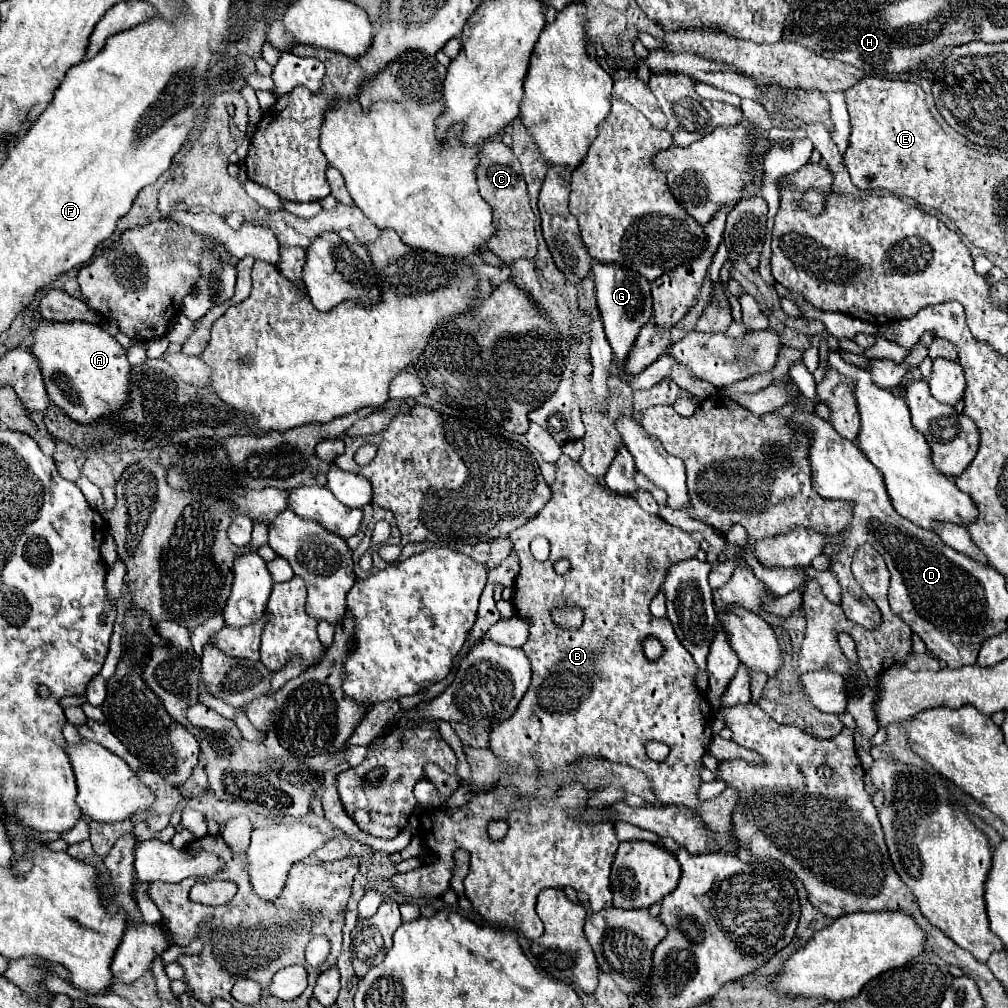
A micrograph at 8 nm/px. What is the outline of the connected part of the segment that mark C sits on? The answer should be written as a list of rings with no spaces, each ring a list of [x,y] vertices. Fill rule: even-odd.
[[[488,139],[482,143],[480,163],[476,165],[476,183],[482,199],[492,207],[494,215],[496,233],[486,241],[486,247],[504,263],[512,263],[522,257],[526,259],[536,257],[538,243],[534,237],[534,213],[530,209],[522,167],[512,149],[506,147],[500,139]]]

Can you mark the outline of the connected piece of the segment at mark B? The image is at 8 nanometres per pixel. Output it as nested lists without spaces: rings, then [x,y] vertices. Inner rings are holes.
[[[562,455],[556,461],[556,469],[556,481],[550,485],[550,501],[532,519],[508,535],[514,545],[512,549],[520,557],[520,573],[516,577],[516,591],[512,601],[518,615],[530,621],[530,637],[522,649],[532,665],[532,683],[516,707],[516,713],[492,731],[490,749],[506,763],[512,763],[516,773],[504,785],[472,795],[466,807],[438,809],[438,813],[436,809],[426,811],[420,817],[418,837],[438,857],[438,863],[426,863],[412,873],[398,873],[390,879],[394,889],[406,899],[440,897],[450,887],[454,851],[458,847],[466,849],[470,851],[470,871],[464,879],[464,891],[472,907],[488,923],[514,929],[528,939],[542,935],[542,923],[536,915],[536,897],[546,887],[562,889],[570,885],[576,891],[586,891],[590,895],[592,911],[612,907],[608,877],[614,853],[618,849],[614,827],[612,823],[584,825],[574,821],[568,813],[586,809],[590,791],[580,783],[556,783],[556,779],[562,777],[564,767],[576,763],[580,757],[604,757],[608,761],[624,763],[642,771],[652,781],[652,791],[660,805],[684,805],[700,815],[706,831],[710,833],[708,837],[716,843],[718,851],[732,851],[738,843],[732,831],[732,813],[738,803],[738,791],[726,789],[712,801],[702,801],[698,797],[702,783],[702,755],[708,751],[708,743],[712,739],[712,717],[706,709],[712,707],[694,685],[696,663],[678,641],[670,621],[666,617],[654,617],[648,609],[652,597],[660,591],[670,565],[696,557],[700,543],[696,543],[690,533],[668,525],[656,515],[646,513],[632,497],[608,495],[604,487],[596,479],[588,477],[580,463],[572,461],[570,457]],[[540,535],[550,541],[548,561],[538,561],[530,553],[530,541]],[[560,557],[570,561],[570,569],[564,575],[558,575],[552,569],[552,563]],[[556,607],[580,607],[584,611],[584,623],[580,629],[558,627],[550,617],[550,609]],[[646,637],[656,637],[664,645],[660,659],[648,661],[644,657],[642,643]],[[646,741],[666,743],[670,747],[666,761],[652,761],[644,749]],[[490,819],[508,821],[510,829],[502,841],[492,841],[488,837],[486,823]]]

